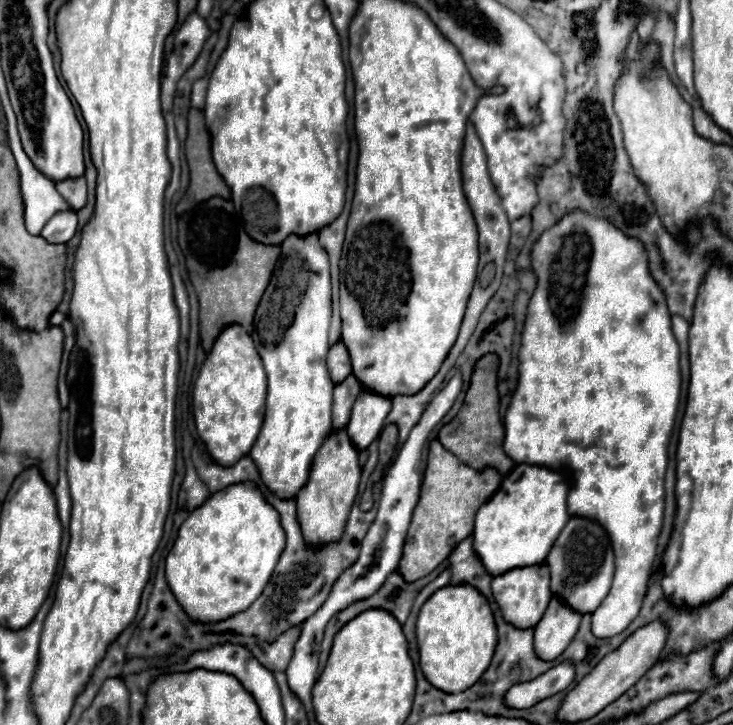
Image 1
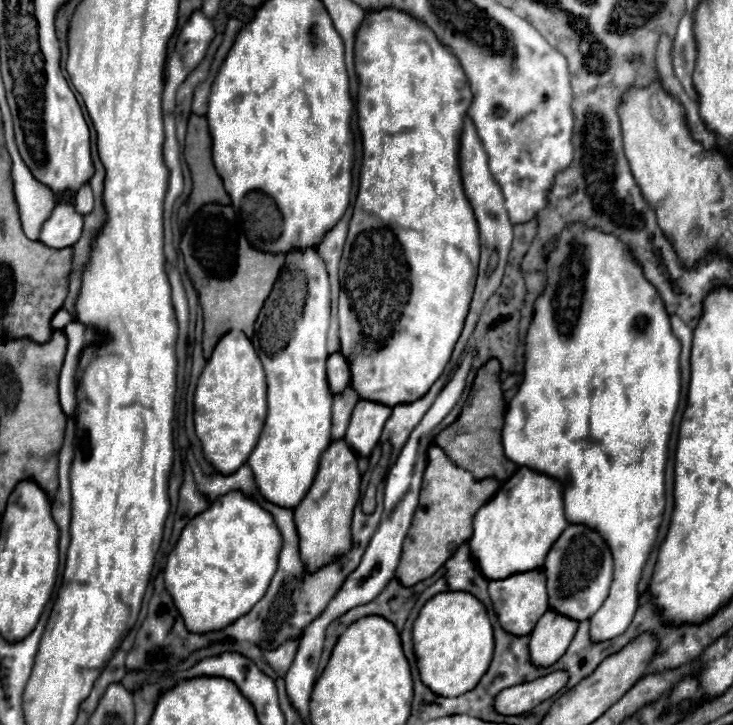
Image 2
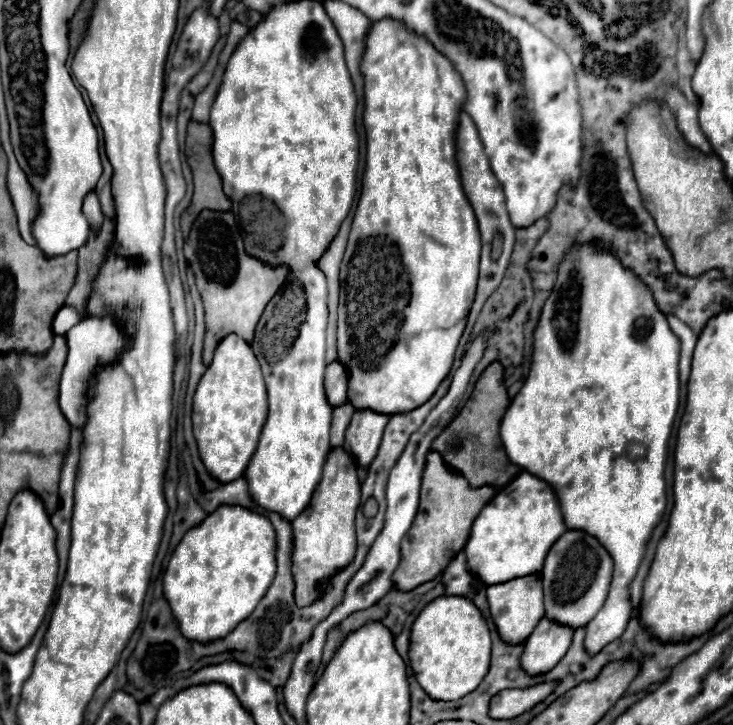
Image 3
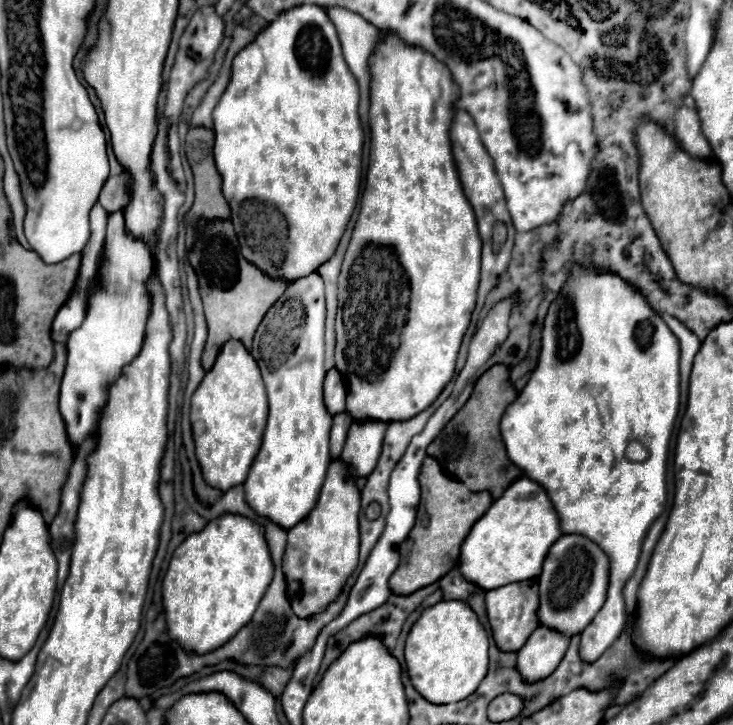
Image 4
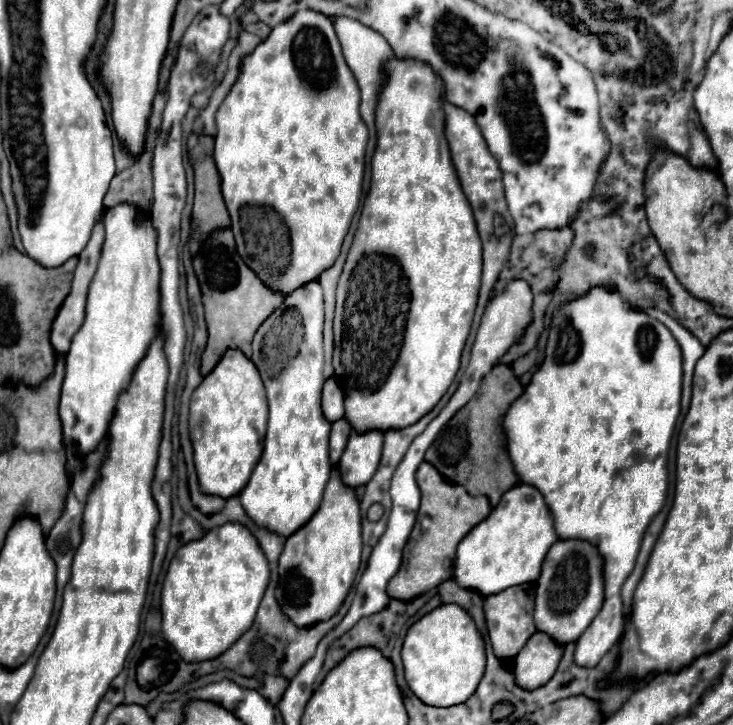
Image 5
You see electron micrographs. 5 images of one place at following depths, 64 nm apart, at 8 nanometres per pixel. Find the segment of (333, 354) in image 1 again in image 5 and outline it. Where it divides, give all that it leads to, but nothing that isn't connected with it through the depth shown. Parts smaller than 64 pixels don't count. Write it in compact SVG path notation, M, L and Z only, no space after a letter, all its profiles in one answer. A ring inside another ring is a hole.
M332 376L326 380L322 390L322 412L324 416L334 422L344 416L344 392L338 384L338 380Z

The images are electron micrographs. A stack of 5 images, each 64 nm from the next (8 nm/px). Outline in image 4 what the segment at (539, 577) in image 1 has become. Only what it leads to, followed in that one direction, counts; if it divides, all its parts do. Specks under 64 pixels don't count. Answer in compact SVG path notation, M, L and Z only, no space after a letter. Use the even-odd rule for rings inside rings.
M522 580L512 582L494 590L486 592L486 612L488 620L494 632L494 640L498 648L502 650L520 650L528 636L540 626L538 624L538 608L540 608L540 592L538 592L538 580Z

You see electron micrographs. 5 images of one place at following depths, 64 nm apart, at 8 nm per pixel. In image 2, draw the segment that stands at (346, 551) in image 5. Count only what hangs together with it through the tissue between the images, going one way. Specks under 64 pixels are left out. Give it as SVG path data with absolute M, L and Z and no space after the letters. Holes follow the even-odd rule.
M344 438L332 440L328 448L322 452L318 462L318 472L314 482L302 502L296 508L296 528L300 536L300 552L306 560L306 568L310 572L330 562L334 556L342 556L346 548L350 548L350 520L352 510L360 498L360 472L358 472L358 456L346 444Z

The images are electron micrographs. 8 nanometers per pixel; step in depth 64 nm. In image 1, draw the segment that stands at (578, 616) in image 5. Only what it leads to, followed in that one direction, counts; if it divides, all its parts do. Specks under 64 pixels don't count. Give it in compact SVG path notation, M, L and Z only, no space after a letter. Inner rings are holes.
M572 516L546 556L552 574L552 592L558 592L580 614L594 612L608 596L614 578L614 550L608 532L594 520Z

